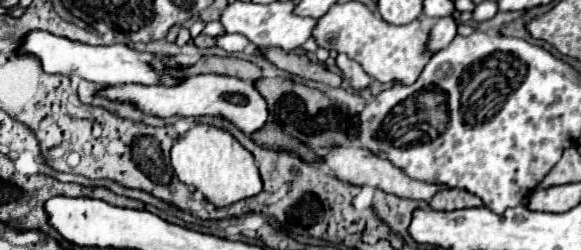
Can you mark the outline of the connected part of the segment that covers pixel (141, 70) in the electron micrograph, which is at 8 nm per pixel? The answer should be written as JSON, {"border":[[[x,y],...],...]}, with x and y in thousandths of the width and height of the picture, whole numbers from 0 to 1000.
{"border":[[[48,124],[31,196],[31,220],[59,220],[69,236],[72,276],[79,292],[103,292],[120,316],[148,316],[169,340],[210,340],[210,332],[241,332],[241,340],[265,340],[265,332],[282,332],[282,340],[303,340],[313,324],[313,300],[303,308],[303,276],[282,276],[282,284],[265,284],[258,268],[258,212],[238,212],[224,196],[220,180],[151,180],[138,164],[124,164],[114,148],[90,140],[83,124]]]}

